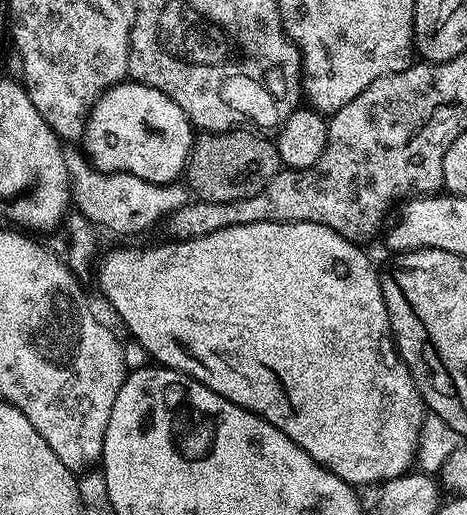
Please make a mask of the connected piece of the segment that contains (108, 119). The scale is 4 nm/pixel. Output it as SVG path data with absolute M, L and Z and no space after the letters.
M134 82L115 84L95 101L86 114L81 137L81 147L94 171L124 172L154 184L170 184L184 175L192 143L193 126L188 122L185 110L181 110L173 98L161 94L161 90L153 90L153 86Z

